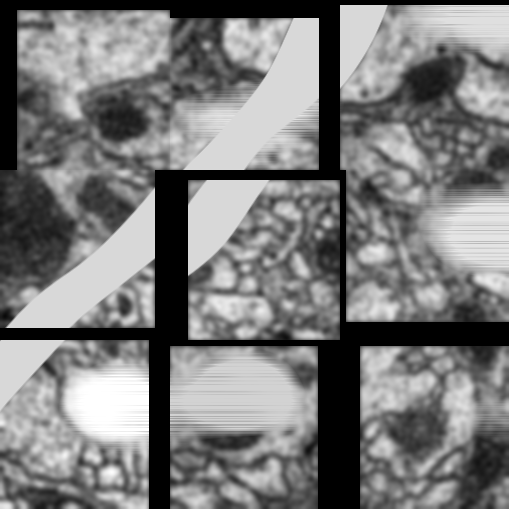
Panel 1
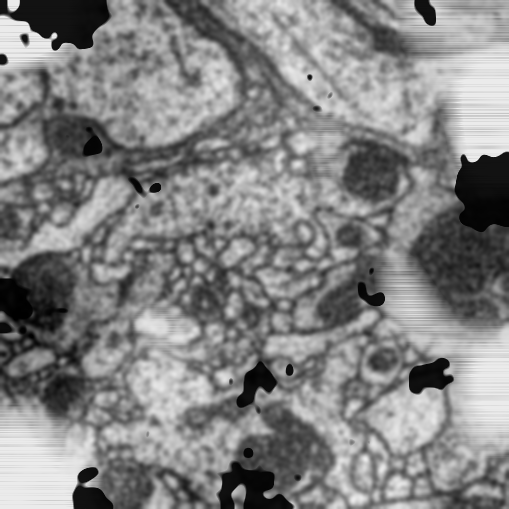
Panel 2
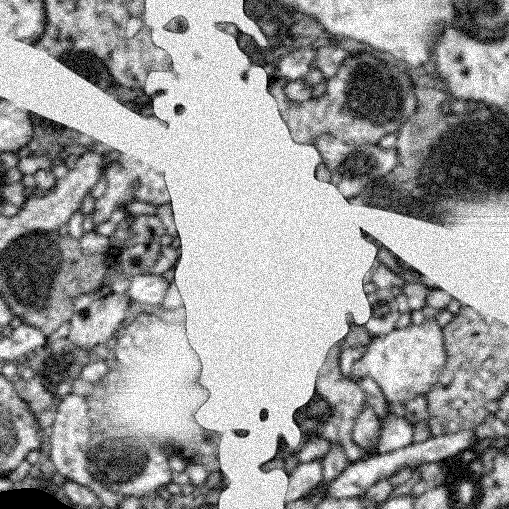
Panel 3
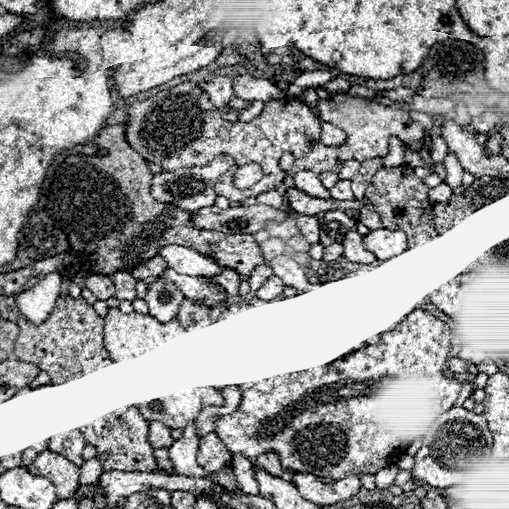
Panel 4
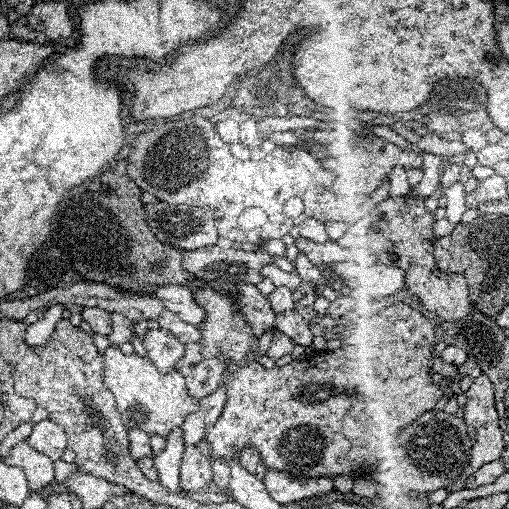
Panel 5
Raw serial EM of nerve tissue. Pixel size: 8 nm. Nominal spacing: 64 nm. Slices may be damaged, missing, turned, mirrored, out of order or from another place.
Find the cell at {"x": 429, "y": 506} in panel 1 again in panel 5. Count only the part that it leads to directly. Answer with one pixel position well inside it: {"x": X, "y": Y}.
{"x": 478, "y": 508}

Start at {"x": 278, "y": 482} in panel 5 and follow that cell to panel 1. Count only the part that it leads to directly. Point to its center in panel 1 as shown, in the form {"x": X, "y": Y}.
{"x": 267, "y": 479}

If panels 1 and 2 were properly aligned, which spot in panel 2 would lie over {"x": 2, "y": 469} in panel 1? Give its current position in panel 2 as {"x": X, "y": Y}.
{"x": 506, "y": 476}

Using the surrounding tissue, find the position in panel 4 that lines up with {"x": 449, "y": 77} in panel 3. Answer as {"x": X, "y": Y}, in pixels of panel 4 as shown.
{"x": 93, "y": 113}

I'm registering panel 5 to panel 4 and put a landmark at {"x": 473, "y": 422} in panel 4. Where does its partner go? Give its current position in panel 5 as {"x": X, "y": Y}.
{"x": 452, "y": 427}

